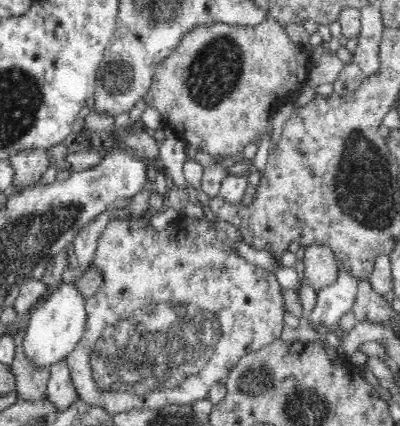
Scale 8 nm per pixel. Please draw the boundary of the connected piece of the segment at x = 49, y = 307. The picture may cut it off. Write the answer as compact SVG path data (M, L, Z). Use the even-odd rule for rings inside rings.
M62 282L48 299L42 300L31 310L30 320L23 329L22 349L25 357L40 369L67 361L68 355L84 335L87 313L85 297L72 282Z

